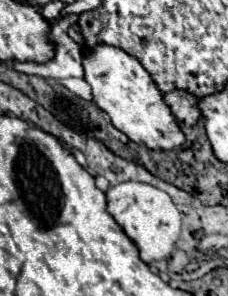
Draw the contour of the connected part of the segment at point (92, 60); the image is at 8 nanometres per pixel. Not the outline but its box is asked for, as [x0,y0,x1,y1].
[84,45,186,151]

